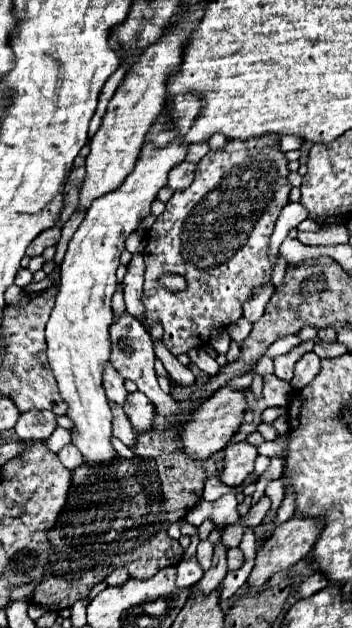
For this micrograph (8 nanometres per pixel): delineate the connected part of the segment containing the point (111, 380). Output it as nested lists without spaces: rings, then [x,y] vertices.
[[[108,363],[108,367],[104,369],[104,389],[106,389],[106,397],[108,397],[112,403],[124,405],[128,391],[124,389],[124,379],[112,369],[110,363]]]

